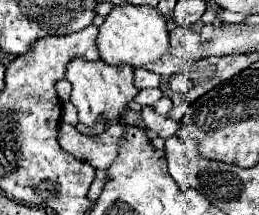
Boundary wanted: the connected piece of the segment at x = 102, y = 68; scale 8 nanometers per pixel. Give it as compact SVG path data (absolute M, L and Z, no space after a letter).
M76 59L68 65L66 79L72 83L72 97L70 101L78 109L78 121L94 127L98 119L102 119L106 125L116 121L130 101L138 95L138 87L134 85L134 69L132 67L112 67L104 61L84 61Z

